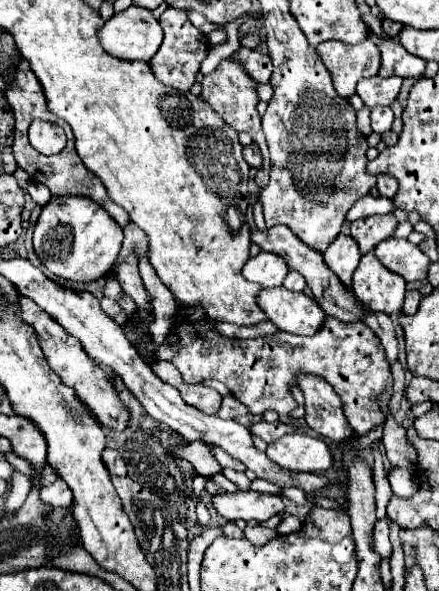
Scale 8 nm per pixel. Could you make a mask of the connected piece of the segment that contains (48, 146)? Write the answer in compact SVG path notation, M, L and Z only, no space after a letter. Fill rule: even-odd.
M35 119L28 130L31 145L46 156L57 155L65 147L65 133L59 125Z

